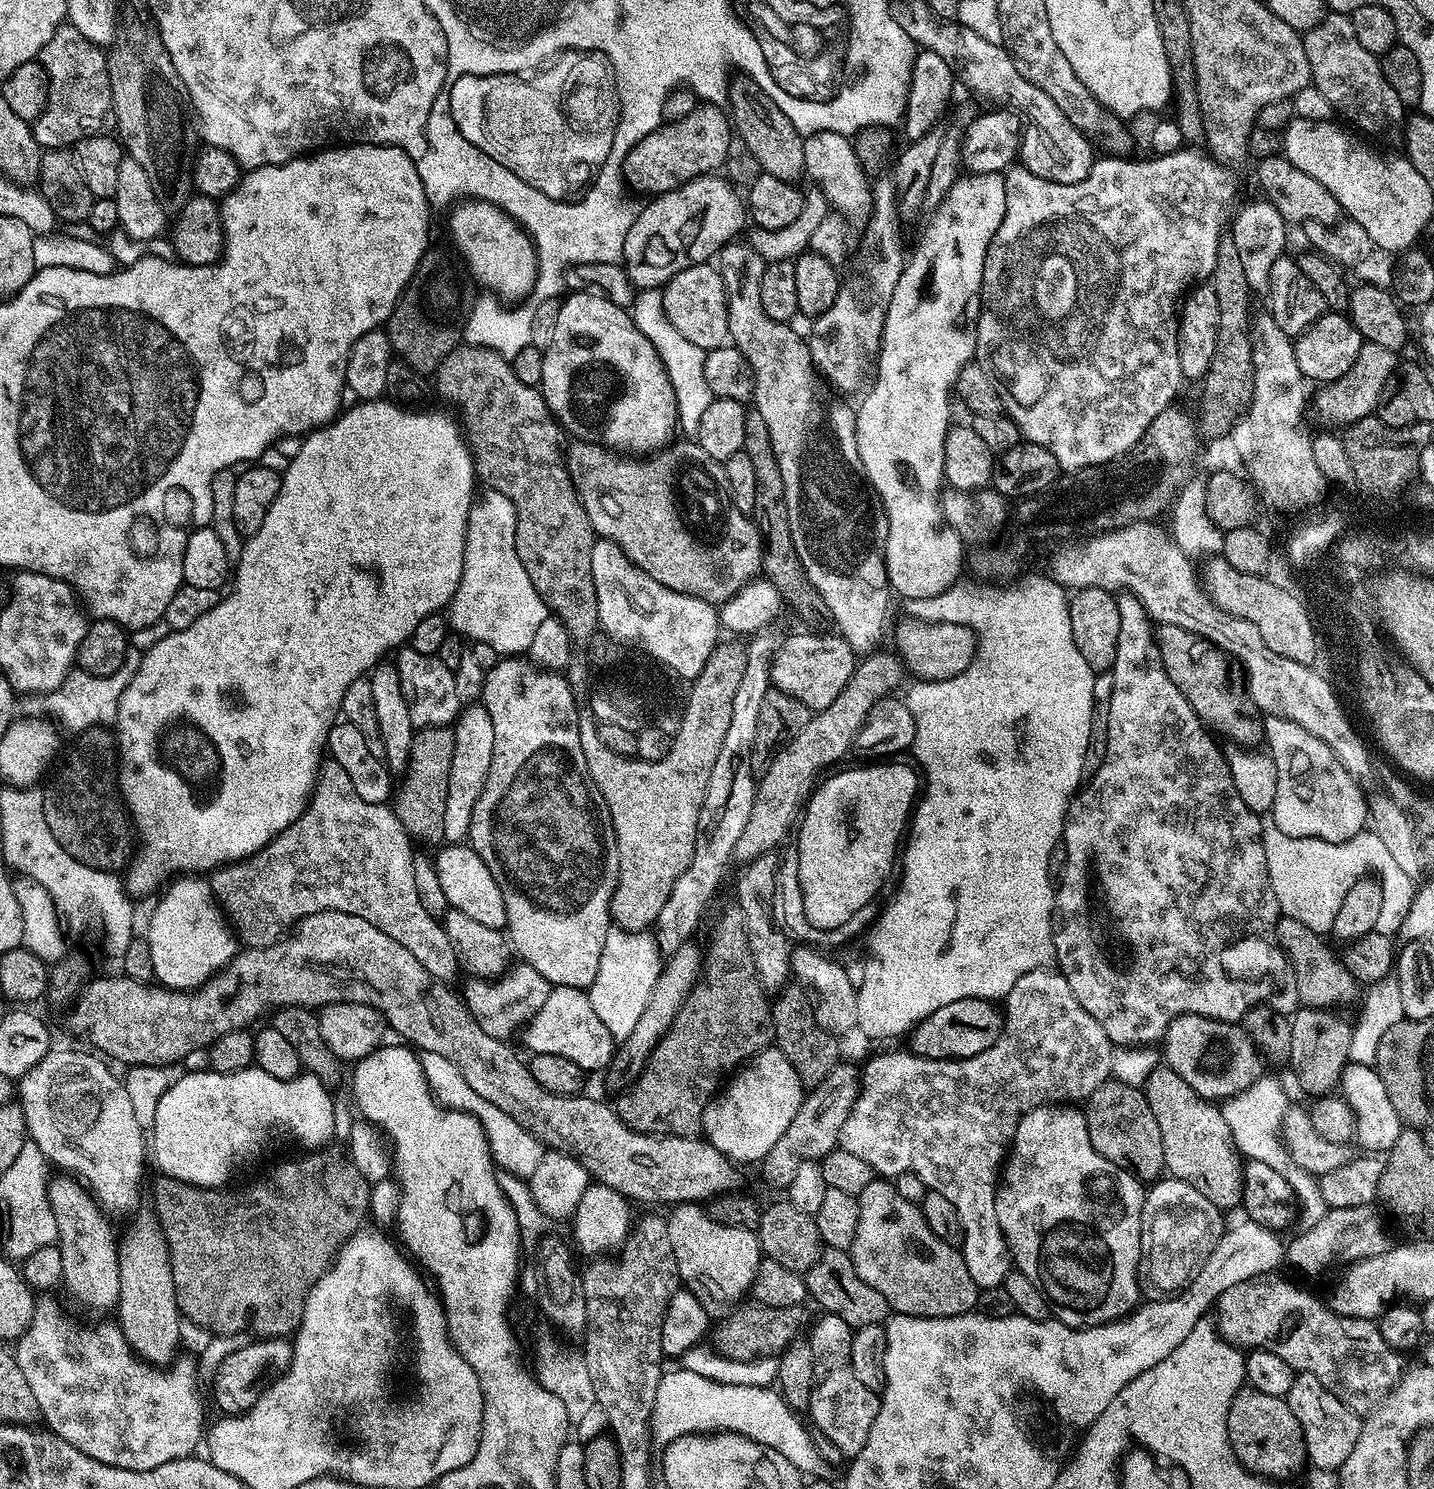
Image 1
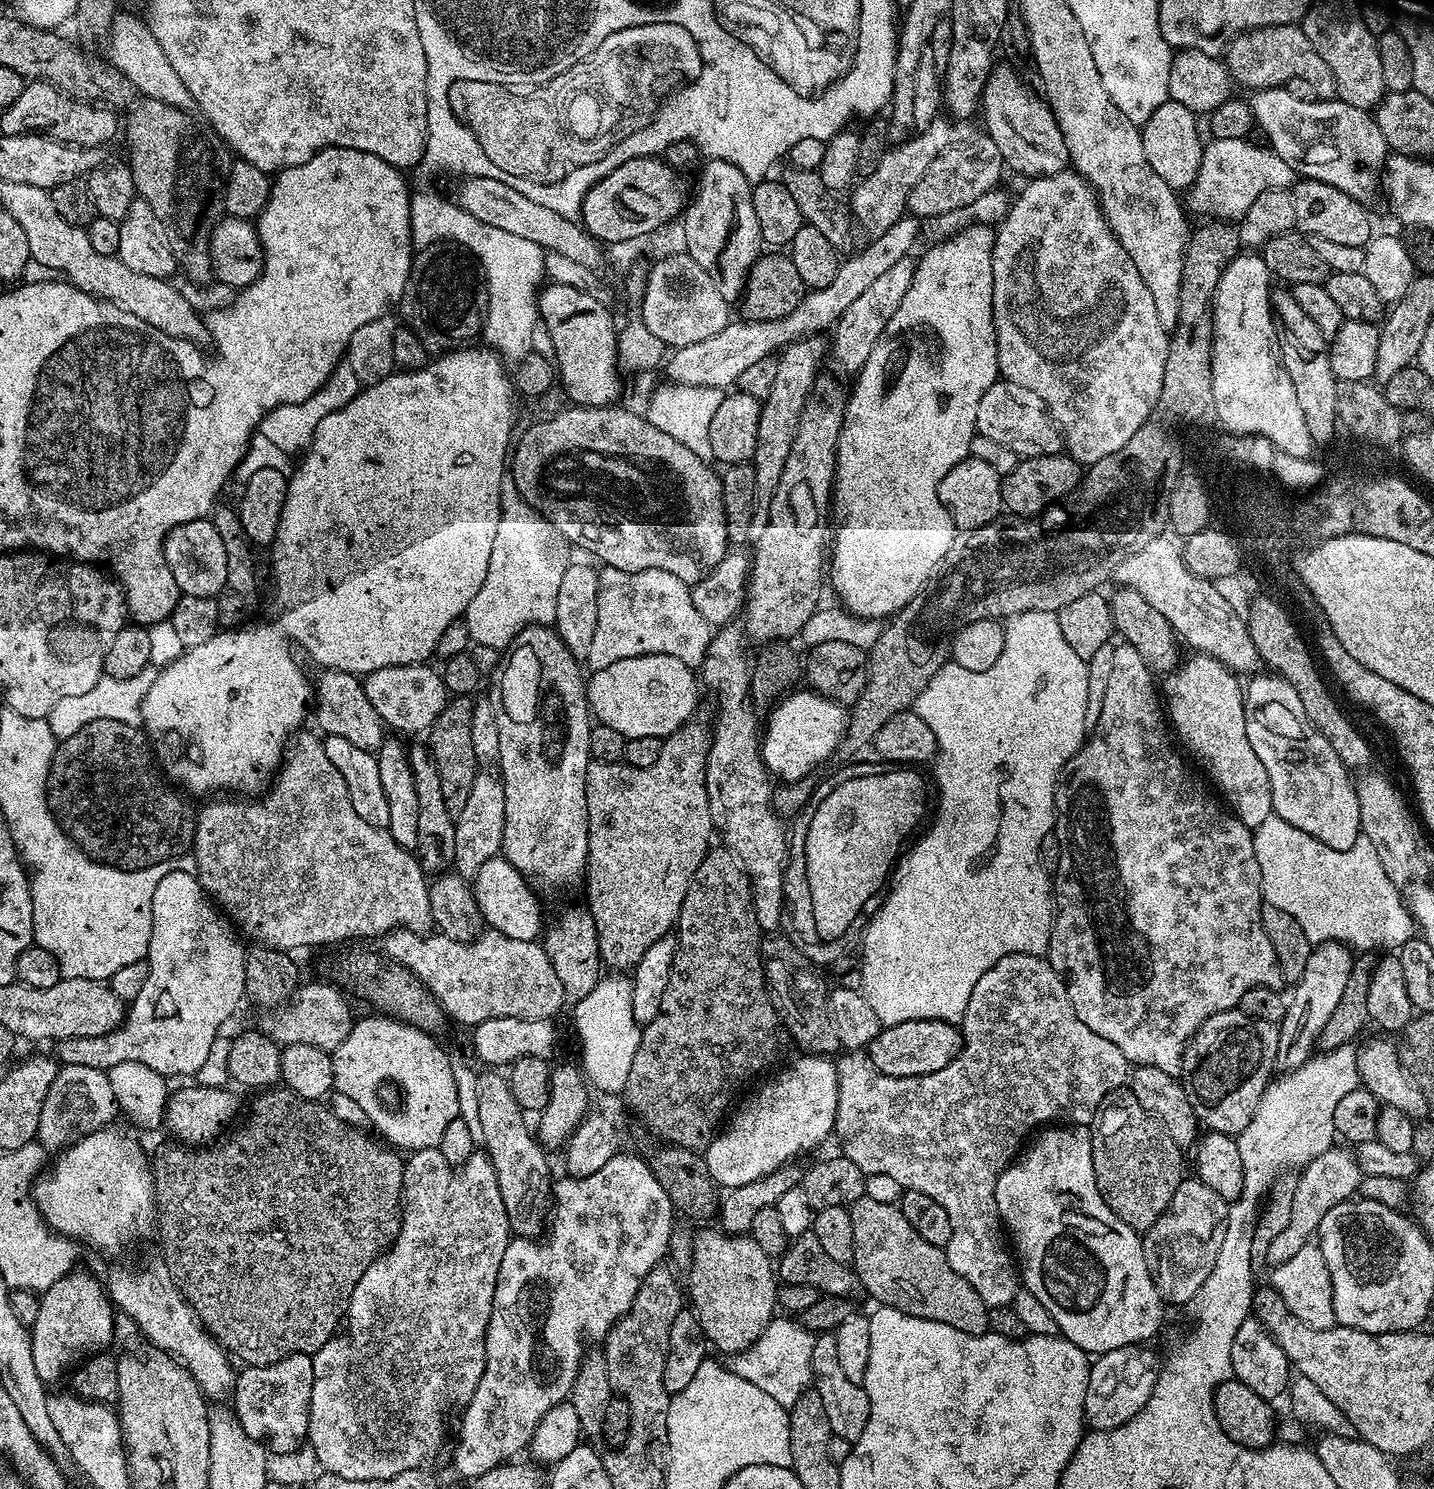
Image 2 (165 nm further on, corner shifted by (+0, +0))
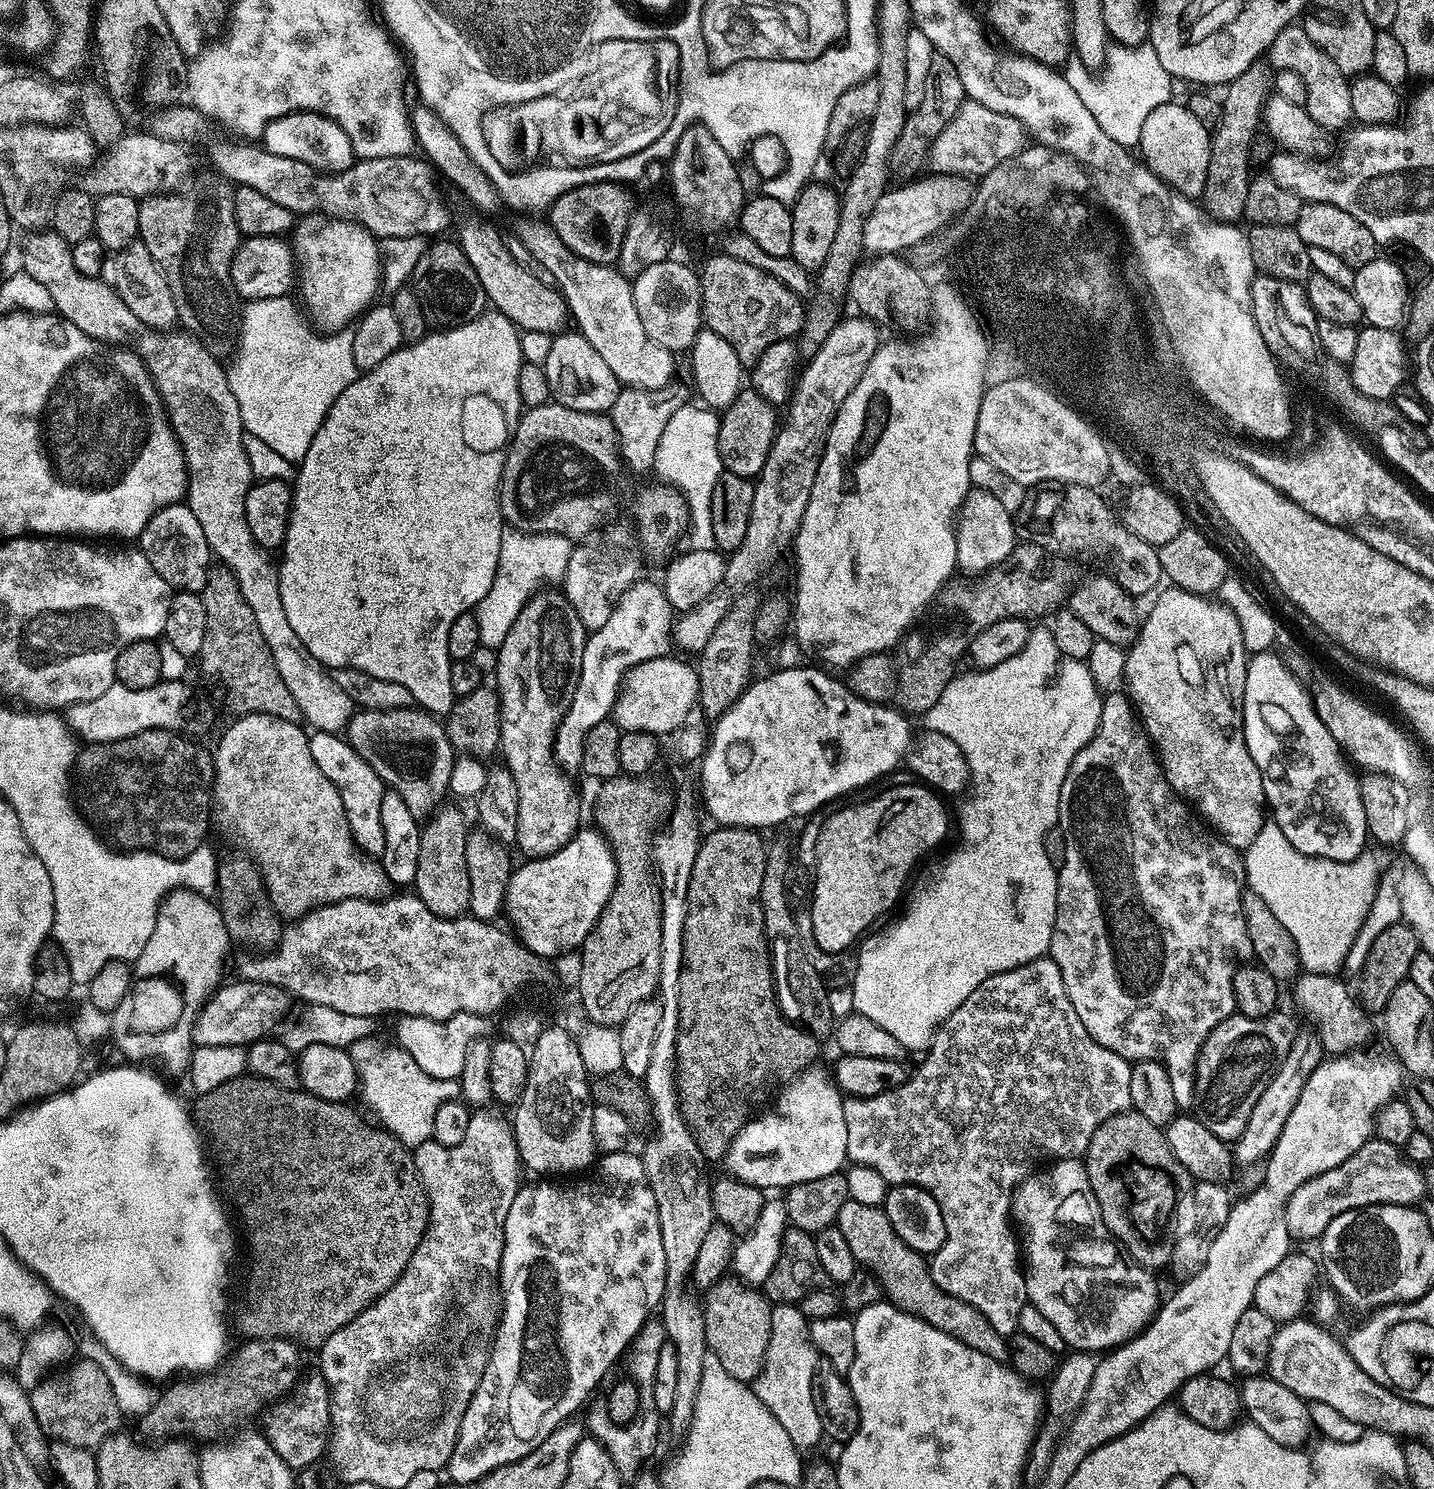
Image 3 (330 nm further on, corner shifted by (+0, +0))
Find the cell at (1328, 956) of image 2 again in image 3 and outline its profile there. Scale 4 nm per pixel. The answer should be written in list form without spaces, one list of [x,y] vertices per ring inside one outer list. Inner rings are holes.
[[[1297,1035],[1294,1046],[1290,1046],[1290,1054],[1286,1054],[1286,1062],[1282,1062],[1270,1086],[1262,1090],[1262,1098],[1258,1098],[1254,1110],[1250,1110],[1250,1122],[1246,1122],[1246,1130],[1242,1130],[1242,1134],[1234,1142],[1234,1160],[1237,1165],[1259,1165],[1271,1152],[1272,1147],[1278,1142],[1278,1134],[1282,1134],[1282,1126],[1286,1124],[1286,1118],[1290,1116],[1294,1102],[1298,1100],[1298,1094],[1302,1092],[1302,1086],[1306,1084],[1306,1078],[1317,1067],[1321,1058],[1322,1045],[1319,1036]]]

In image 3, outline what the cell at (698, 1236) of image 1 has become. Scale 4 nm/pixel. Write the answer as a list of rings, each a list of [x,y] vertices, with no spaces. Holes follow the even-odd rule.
[[[721,1278],[707,1290],[702,1300],[702,1311],[708,1351],[722,1362],[722,1370],[726,1370],[730,1378],[752,1382],[763,1370],[770,1342],[772,1307],[755,1287],[741,1284],[735,1278]]]

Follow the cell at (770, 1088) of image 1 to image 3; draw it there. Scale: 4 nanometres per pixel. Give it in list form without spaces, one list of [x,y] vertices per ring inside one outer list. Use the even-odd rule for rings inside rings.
[[[816,1071],[801,1072],[796,1079],[785,1084],[771,1101],[770,1107],[749,1120],[747,1126],[733,1138],[728,1145],[726,1165],[728,1164],[729,1168],[727,1171],[735,1179],[761,1190],[769,1190],[768,1188],[787,1190],[796,1184],[810,1182],[814,1178],[835,1176],[845,1167],[848,1151],[844,1100],[841,1093],[830,1083],[829,1077],[827,1080],[822,1073]]]

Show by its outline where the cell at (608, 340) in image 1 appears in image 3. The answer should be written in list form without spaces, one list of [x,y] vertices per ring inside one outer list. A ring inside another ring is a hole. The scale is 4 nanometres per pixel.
[[[480,214],[464,216],[460,220],[460,229],[454,233],[460,249],[466,254],[470,266],[474,266],[474,274],[478,274],[478,282],[482,282],[482,290],[486,290],[489,305],[502,306],[502,311],[517,329],[529,332],[538,330],[556,334],[565,327],[564,319],[569,319],[568,306],[563,296],[551,283],[543,284],[532,272],[527,272],[512,257],[512,252],[500,241],[500,232],[491,224],[491,219]]]

